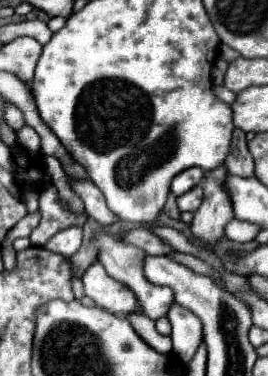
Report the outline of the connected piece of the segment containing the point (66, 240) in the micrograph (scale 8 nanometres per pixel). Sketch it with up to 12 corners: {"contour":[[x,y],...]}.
{"contour":[[72,226],[46,241],[46,249],[72,257],[82,244],[83,230]]}

